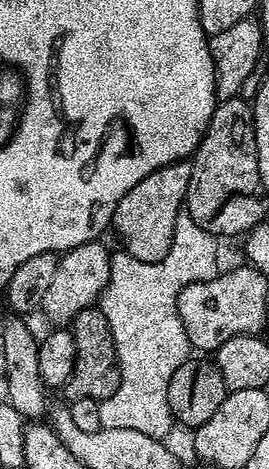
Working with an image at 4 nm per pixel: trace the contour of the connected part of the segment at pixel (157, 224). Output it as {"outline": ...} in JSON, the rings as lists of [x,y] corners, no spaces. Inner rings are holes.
{"outline":[[[177,161],[152,171],[119,200],[111,228],[122,243],[122,249],[136,261],[158,264],[170,253],[175,222],[182,213],[187,186],[190,185],[190,166],[190,161]]]}

